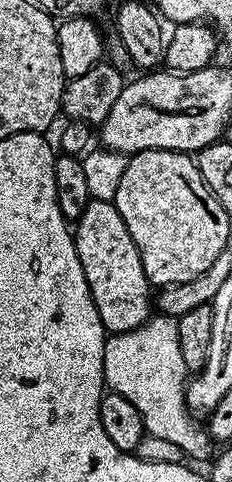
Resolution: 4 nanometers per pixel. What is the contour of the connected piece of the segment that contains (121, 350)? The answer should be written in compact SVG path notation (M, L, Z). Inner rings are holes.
M153 315L131 331L112 334L106 340L103 351L103 371L106 386L112 392L123 395L123 399L128 399L135 406L135 411L139 411L146 434L175 443L176 446L182 448L186 458L189 459L194 457L197 461L207 460L208 462L214 456L214 442L210 441L208 432L203 431L202 426L200 429L193 422L196 421L194 414L190 413L188 407L185 406L187 370L183 363L183 350L179 347L179 331L174 318Z

